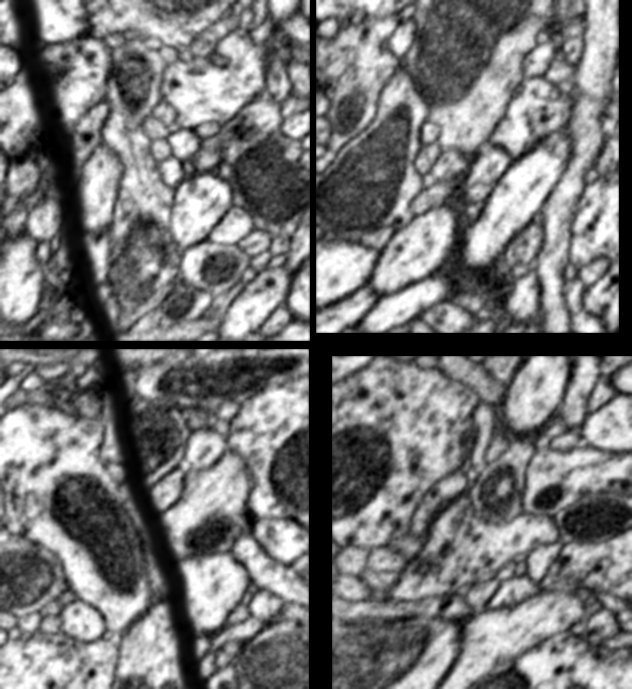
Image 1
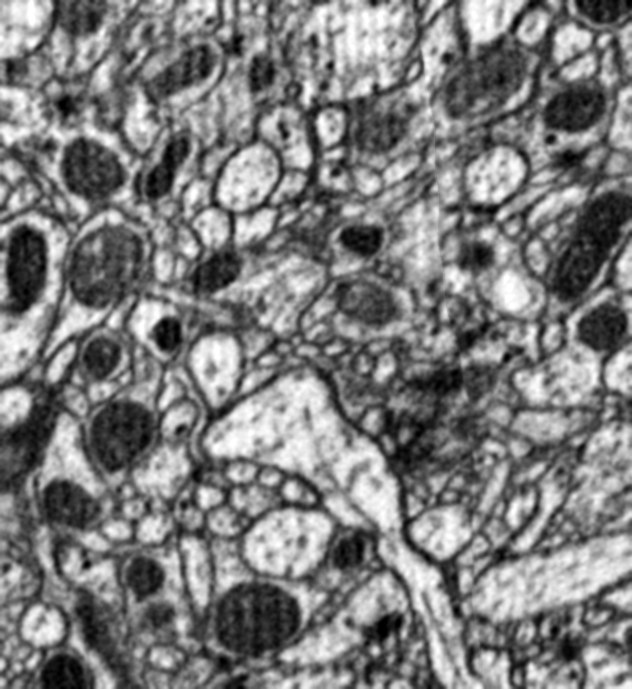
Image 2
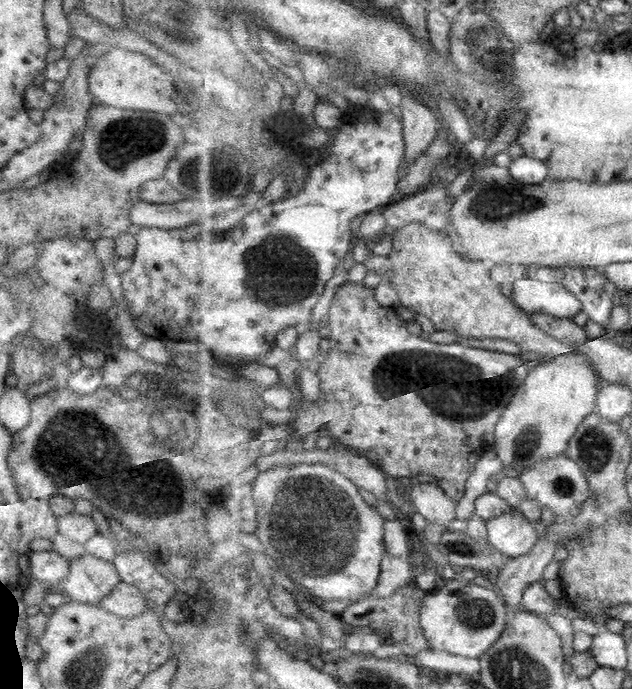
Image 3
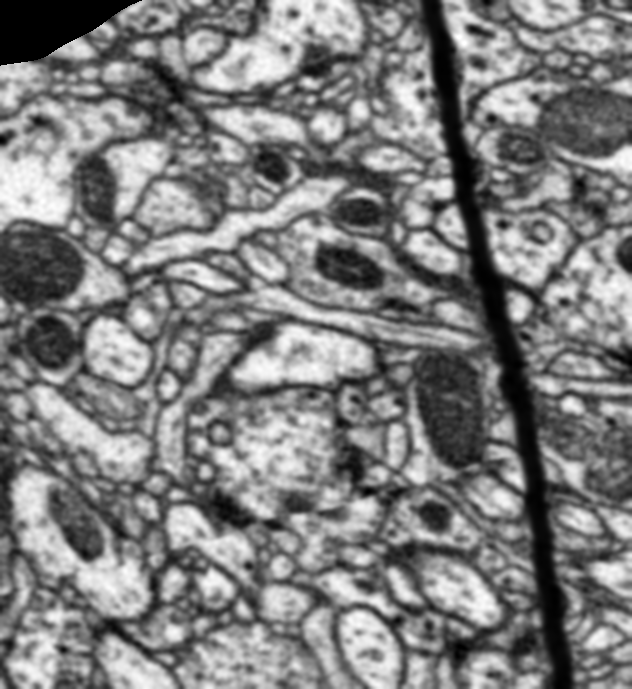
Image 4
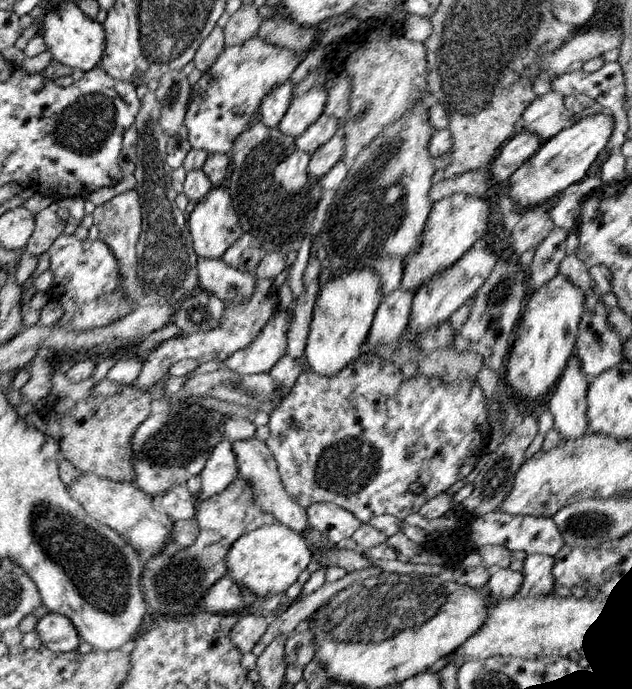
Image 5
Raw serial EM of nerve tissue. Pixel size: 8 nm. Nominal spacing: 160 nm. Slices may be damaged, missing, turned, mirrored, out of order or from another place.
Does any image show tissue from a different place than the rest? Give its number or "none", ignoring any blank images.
3

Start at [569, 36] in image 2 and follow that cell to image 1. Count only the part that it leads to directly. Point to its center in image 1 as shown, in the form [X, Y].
[536, 109]

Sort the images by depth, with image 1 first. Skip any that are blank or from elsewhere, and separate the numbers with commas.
1, 5, 4, 2

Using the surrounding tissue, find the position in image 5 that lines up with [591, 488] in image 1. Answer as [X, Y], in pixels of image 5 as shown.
[588, 490]

